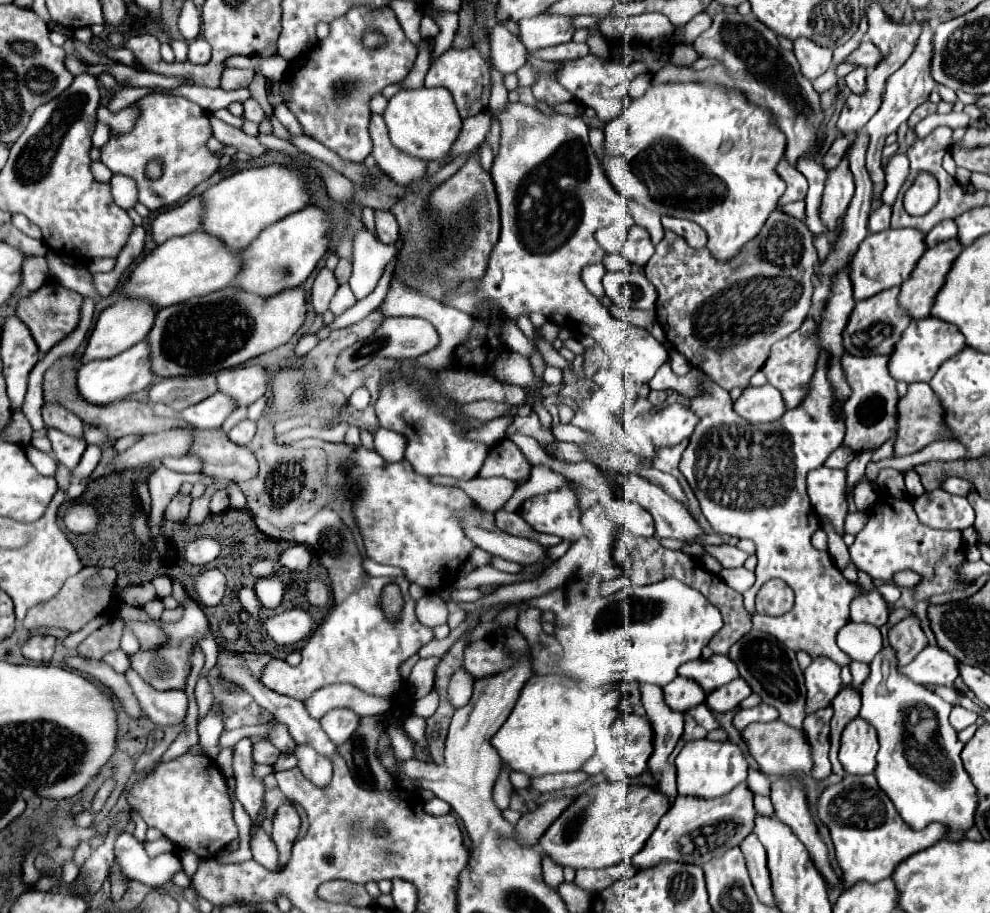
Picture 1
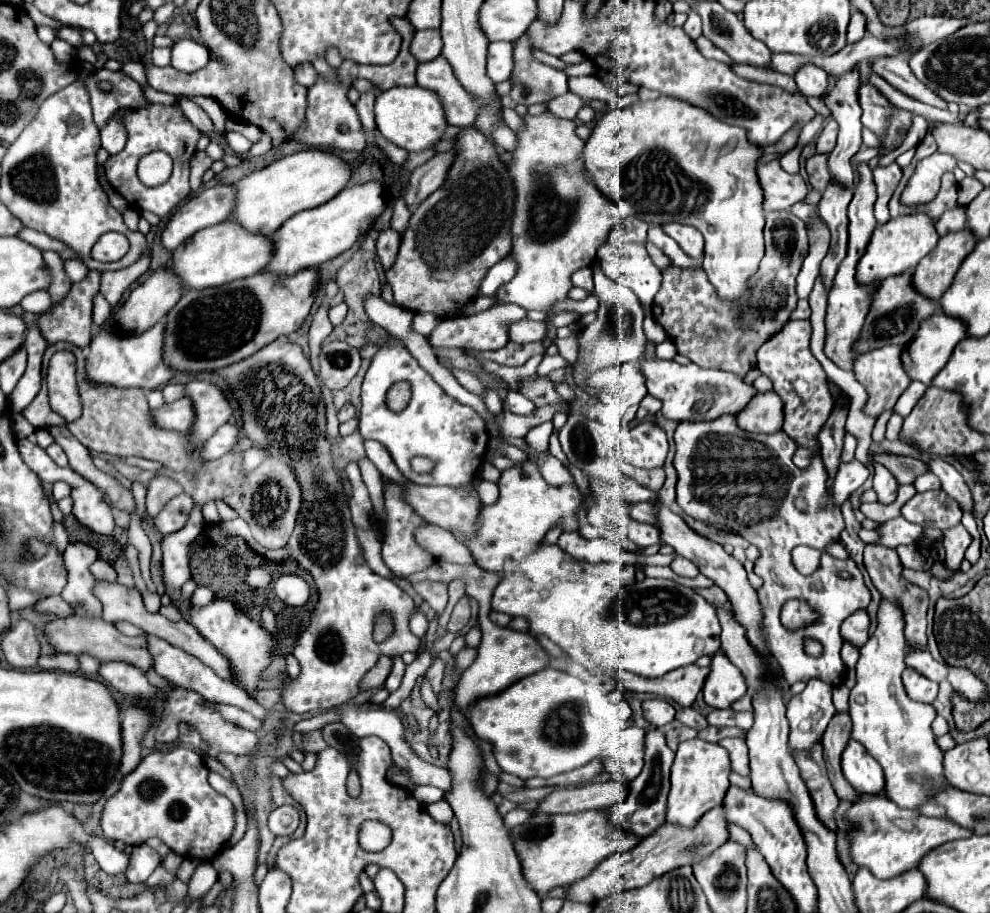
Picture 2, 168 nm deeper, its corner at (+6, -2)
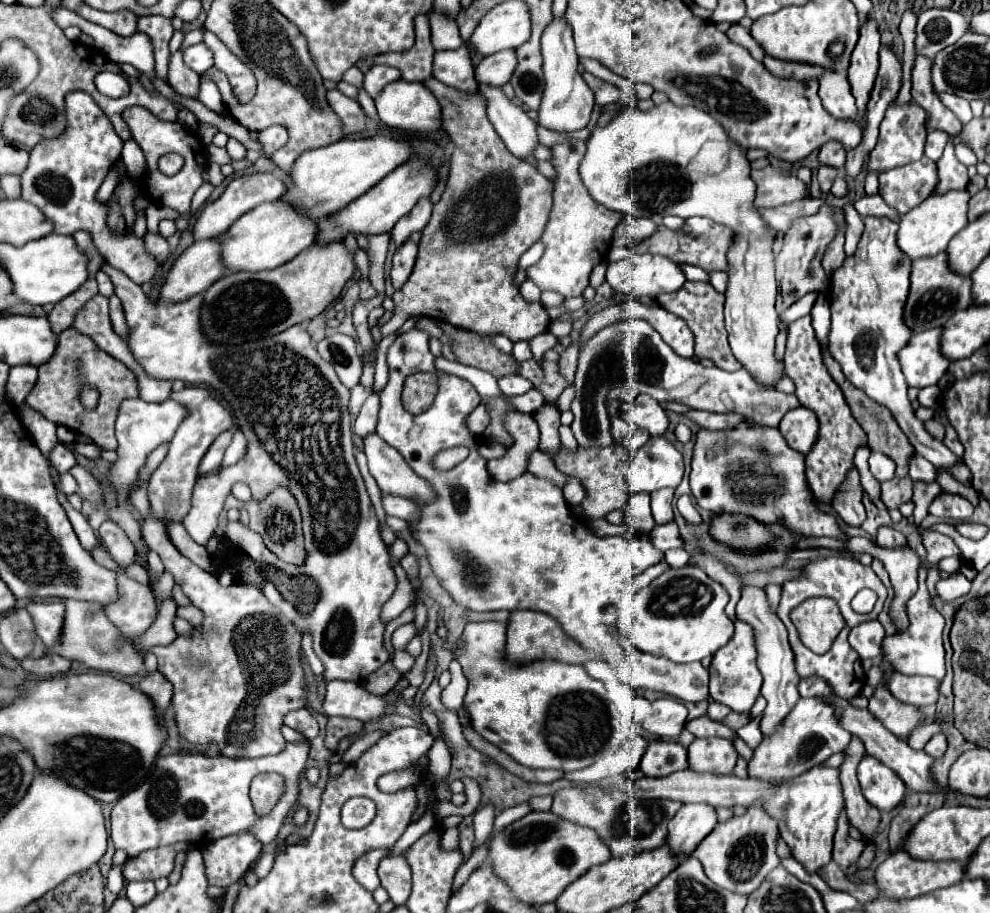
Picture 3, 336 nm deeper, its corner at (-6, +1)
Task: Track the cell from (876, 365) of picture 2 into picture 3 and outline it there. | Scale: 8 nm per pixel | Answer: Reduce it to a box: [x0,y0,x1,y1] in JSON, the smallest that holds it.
[897,329,949,387]

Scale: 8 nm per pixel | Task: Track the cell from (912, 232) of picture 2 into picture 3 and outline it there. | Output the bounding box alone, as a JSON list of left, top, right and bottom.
[897,189,969,259]

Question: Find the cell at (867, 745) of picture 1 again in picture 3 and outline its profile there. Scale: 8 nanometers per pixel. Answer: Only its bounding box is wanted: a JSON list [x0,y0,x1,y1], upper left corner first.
[857,755,907,813]

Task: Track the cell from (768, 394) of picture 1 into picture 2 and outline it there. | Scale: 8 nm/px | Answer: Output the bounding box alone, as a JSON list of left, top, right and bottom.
[737,392,783,434]

